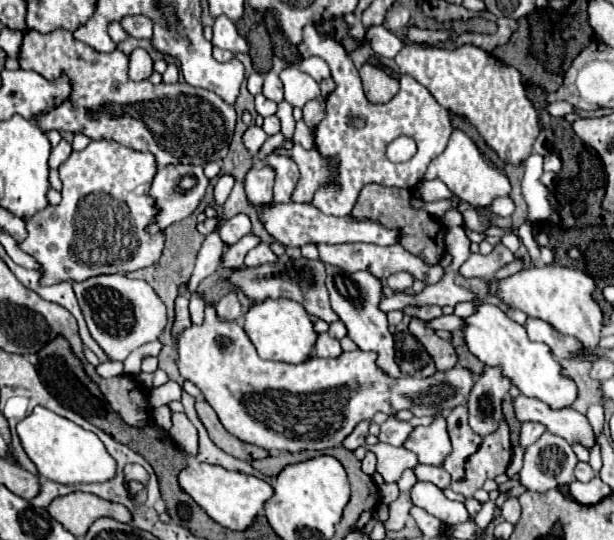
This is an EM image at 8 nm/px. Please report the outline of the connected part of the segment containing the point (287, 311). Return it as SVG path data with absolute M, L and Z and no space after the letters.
M287 298L265 300L263 304L253 304L249 312L245 314L245 330L251 342L255 344L259 356L267 360L301 364L309 360L309 356L313 356L313 344L317 342L317 332L305 308L301 308L301 304L287 300Z

